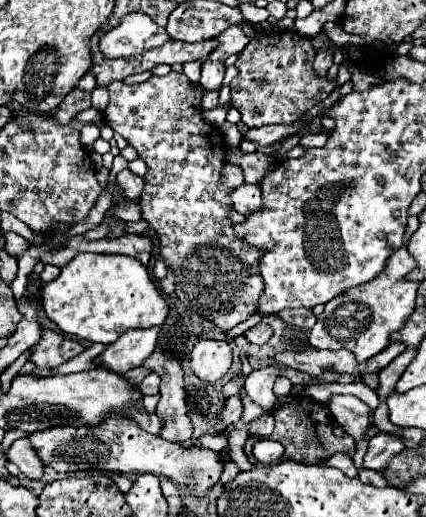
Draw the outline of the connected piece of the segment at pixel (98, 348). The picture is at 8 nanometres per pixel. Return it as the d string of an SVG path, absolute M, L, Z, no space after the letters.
M94 343L91 347L85 349L78 356L54 368L49 376L56 374L76 373L95 368L96 366L92 360L99 356L105 350L105 347L107 347L107 345L103 345L102 343Z

